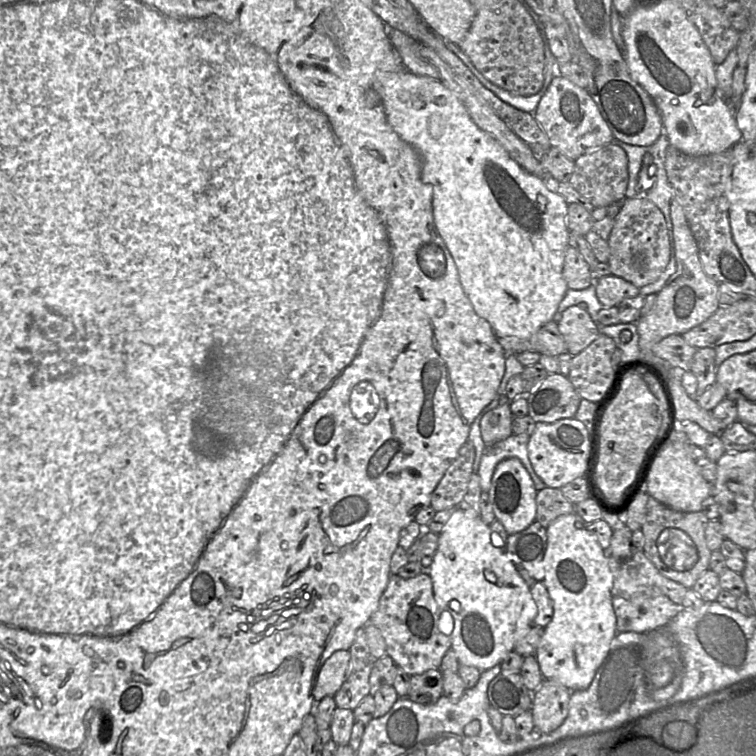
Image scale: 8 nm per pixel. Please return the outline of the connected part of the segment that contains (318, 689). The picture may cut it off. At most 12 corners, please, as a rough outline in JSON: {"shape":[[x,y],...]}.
{"shape":[[335,651],[322,665],[313,689],[315,702],[337,693],[351,655]]}

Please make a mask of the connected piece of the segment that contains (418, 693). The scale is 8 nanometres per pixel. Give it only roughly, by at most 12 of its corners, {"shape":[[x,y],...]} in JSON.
{"shape":[[430,669],[410,678],[408,697],[433,704],[444,674]]}

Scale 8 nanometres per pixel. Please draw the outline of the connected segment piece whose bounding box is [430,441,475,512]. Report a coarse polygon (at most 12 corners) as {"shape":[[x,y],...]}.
{"shape":[[467,441],[432,493],[437,512],[459,506],[473,474]]}

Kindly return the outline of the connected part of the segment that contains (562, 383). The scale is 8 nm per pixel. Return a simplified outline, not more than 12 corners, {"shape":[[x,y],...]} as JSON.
{"shape":[[549,374],[526,396],[536,423],[573,418],[581,401],[568,377]]}

